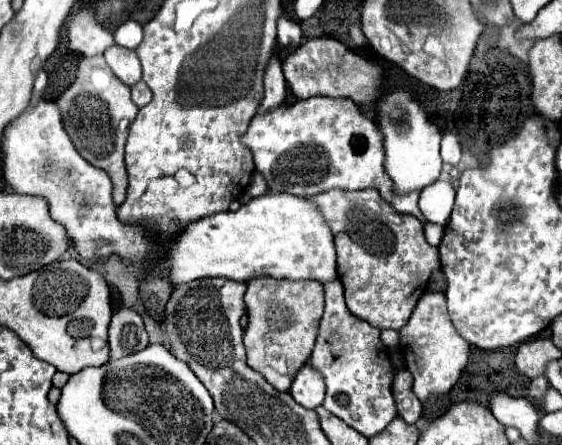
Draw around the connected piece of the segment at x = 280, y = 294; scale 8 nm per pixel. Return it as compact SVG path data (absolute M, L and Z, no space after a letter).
M256 278L248 284L244 300L248 308L248 328L244 332L248 366L260 372L276 390L288 392L296 372L312 354L320 318L324 314L324 286L318 282Z

